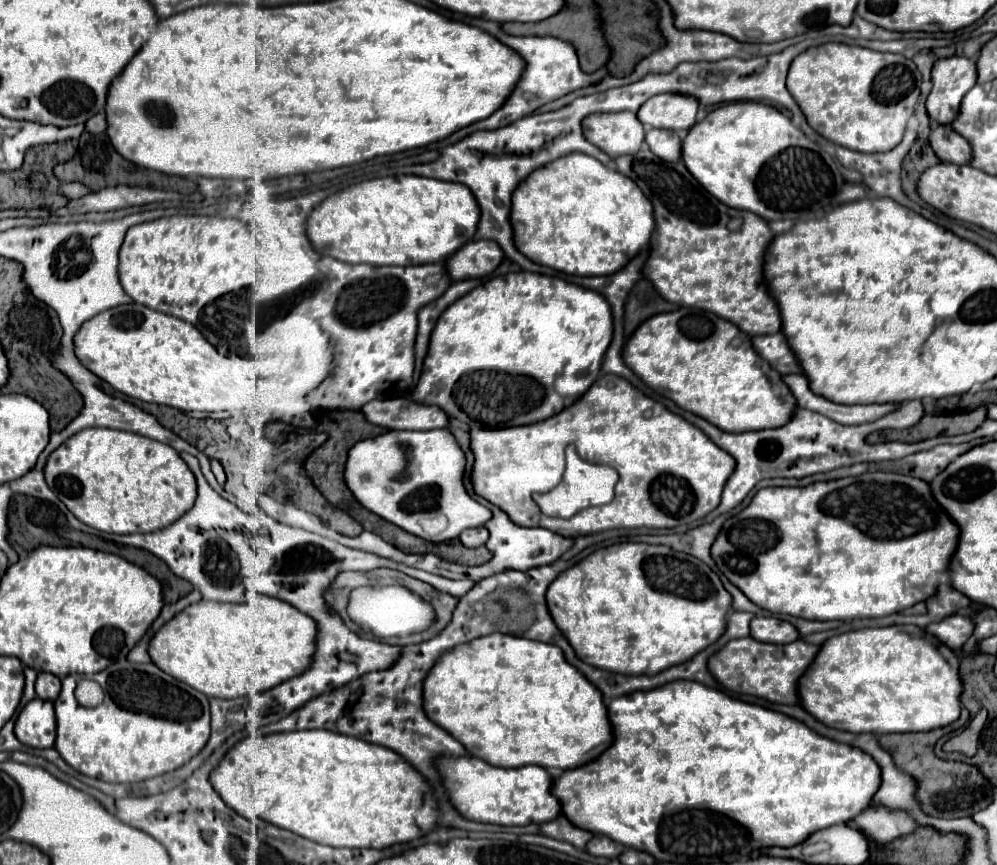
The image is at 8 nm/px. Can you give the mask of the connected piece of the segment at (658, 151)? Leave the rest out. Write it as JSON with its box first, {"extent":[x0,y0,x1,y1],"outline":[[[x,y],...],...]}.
{"extent":[645,130,681,160],"outline":[[[649,130],[645,134],[645,142],[649,144],[651,152],[663,160],[679,160],[681,158],[681,138],[673,130]]]}

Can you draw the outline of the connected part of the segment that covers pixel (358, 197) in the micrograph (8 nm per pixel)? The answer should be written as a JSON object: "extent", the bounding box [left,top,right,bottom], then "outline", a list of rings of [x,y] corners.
{"extent":[305,176,479,264],"outline":[[[385,176],[349,186],[313,208],[305,234],[311,246],[347,264],[427,264],[445,262],[455,250],[473,240],[479,206],[463,184],[423,176]]]}

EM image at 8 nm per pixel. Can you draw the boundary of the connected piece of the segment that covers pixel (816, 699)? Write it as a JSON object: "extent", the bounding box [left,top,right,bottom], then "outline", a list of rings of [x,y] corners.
{"extent":[797,626,961,734],"outline":[[[919,626],[863,628],[829,638],[821,644],[819,654],[799,678],[797,692],[801,708],[805,708],[813,718],[829,728],[853,734],[927,732],[955,722],[961,712],[959,660],[953,656],[953,650],[947,650],[945,644],[937,642]]]}

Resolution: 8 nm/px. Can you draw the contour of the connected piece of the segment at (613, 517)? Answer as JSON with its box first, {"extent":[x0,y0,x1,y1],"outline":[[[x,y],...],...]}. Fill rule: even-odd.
{"extent":[469,374,735,538],"outline":[[[605,374],[599,380],[595,380],[595,384],[575,404],[567,406],[563,412],[559,412],[553,418],[541,420],[537,424],[517,426],[517,428],[499,428],[499,430],[473,428],[473,430],[469,430],[469,434],[471,434],[471,450],[475,454],[475,462],[473,462],[473,470],[471,470],[471,484],[473,484],[475,494],[485,498],[491,504],[503,508],[503,512],[507,512],[511,516],[511,520],[515,520],[515,524],[519,524],[519,526],[541,526],[541,528],[547,528],[547,530],[551,530],[555,534],[563,534],[563,536],[571,536],[571,538],[577,538],[577,536],[583,536],[583,534],[593,534],[593,532],[603,532],[603,530],[611,530],[611,528],[643,528],[643,526],[645,528],[675,528],[675,526],[681,526],[681,524],[695,522],[695,520],[707,516],[711,510],[715,510],[719,506],[719,496],[723,492],[723,484],[727,482],[727,476],[735,470],[735,460],[731,460],[731,456],[727,456],[727,452],[723,452],[721,448],[715,448],[715,444],[711,444],[711,440],[707,440],[707,436],[703,436],[703,432],[699,432],[699,428],[695,428],[693,424],[687,424],[687,420],[683,420],[681,416],[675,416],[673,412],[669,412],[661,404],[657,404],[651,398],[643,396],[641,392],[637,392],[627,380],[615,378],[613,374]],[[567,444],[575,444],[575,450],[577,450],[577,454],[583,460],[595,462],[595,464],[605,464],[605,466],[611,466],[611,468],[615,468],[619,472],[619,482],[617,482],[617,492],[615,492],[617,496],[613,498],[611,504],[593,508],[593,512],[579,512],[579,514],[575,514],[569,520],[547,518],[547,516],[543,516],[543,512],[539,512],[539,506],[533,502],[531,496],[534,493],[548,492],[561,482],[566,466],[565,453],[562,448],[565,448]]]}

